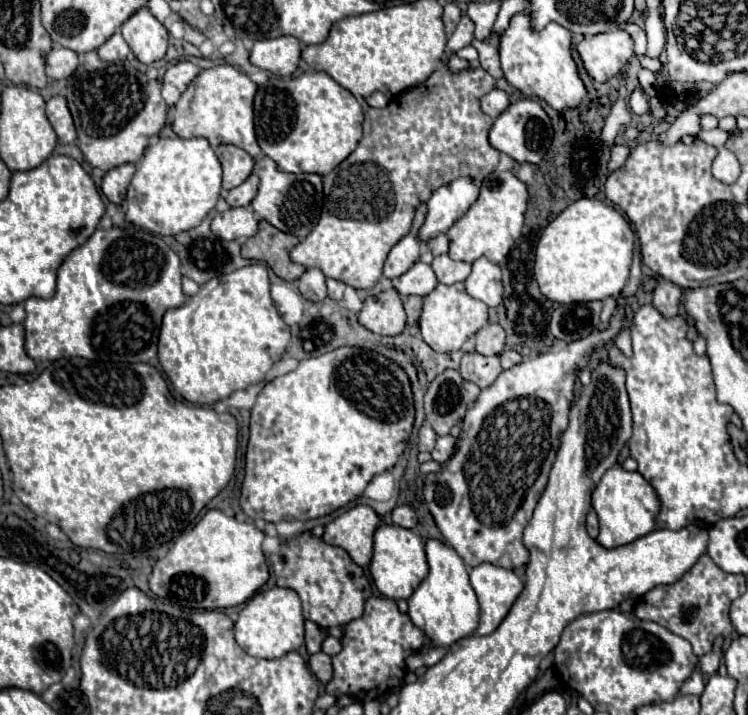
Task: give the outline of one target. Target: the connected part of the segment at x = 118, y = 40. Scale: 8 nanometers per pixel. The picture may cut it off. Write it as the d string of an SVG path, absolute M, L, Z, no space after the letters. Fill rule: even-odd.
M120 32L112 34L100 48L98 48L98 56L106 62L118 62L118 60L124 60L130 52L130 46L126 44L126 40L122 38Z

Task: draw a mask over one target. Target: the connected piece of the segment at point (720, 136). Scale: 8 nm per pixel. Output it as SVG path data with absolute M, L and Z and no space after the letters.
M715 128L712 130L701 130L698 133L698 138L707 144L714 144L714 146L720 148L726 142L728 134L719 128Z

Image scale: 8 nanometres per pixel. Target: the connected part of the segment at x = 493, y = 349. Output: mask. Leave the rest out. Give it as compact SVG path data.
M488 324L484 326L482 330L478 330L476 334L476 346L474 350L482 356L494 356L494 354L500 354L502 352L502 342L504 342L506 334L502 330L500 324Z

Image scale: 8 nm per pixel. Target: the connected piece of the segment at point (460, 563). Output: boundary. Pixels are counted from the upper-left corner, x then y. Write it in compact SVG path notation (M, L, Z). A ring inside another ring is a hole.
M428 538L426 558L430 570L428 576L414 590L414 594L408 598L408 616L420 630L424 630L424 634L432 640L432 646L448 648L456 640L474 632L478 622L478 602L468 582L466 564L452 546L448 546L442 540Z

